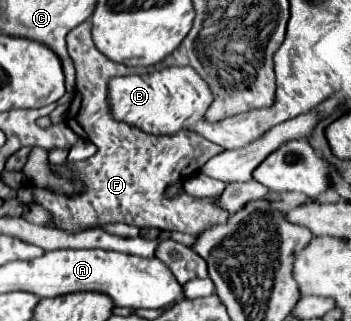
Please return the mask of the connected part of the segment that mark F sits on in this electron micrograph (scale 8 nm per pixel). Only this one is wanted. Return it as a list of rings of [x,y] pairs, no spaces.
[[[82,22],[68,34],[68,52],[76,64],[76,96],[72,102],[72,110],[66,118],[66,124],[82,138],[86,136],[90,142],[98,146],[98,152],[84,162],[70,162],[68,168],[52,166],[54,172],[66,178],[80,178],[86,184],[86,192],[78,196],[58,196],[50,190],[36,188],[34,198],[46,210],[52,212],[54,228],[62,228],[68,232],[78,232],[82,228],[102,226],[108,222],[124,222],[134,224],[138,228],[158,228],[158,230],[174,230],[200,236],[204,230],[216,224],[226,224],[228,214],[212,206],[214,200],[194,198],[182,192],[174,200],[164,198],[164,190],[168,184],[182,182],[186,176],[196,174],[214,154],[220,154],[222,148],[204,140],[198,134],[188,130],[180,130],[174,136],[152,136],[142,130],[136,130],[130,124],[118,122],[110,114],[108,102],[108,82],[114,76],[126,74],[146,74],[146,68],[130,68],[126,64],[110,62],[110,58],[102,56],[100,50],[92,42],[90,22]]]

